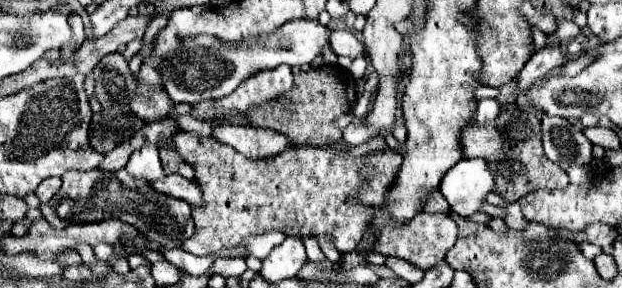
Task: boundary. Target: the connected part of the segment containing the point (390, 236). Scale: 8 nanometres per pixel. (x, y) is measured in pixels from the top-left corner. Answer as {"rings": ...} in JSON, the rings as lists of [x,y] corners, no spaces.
{"rings":[[[418,213],[410,223],[394,223],[378,233],[374,251],[390,257],[406,259],[418,269],[432,269],[438,261],[444,259],[448,249],[454,247],[458,237],[458,225],[446,213]]]}

